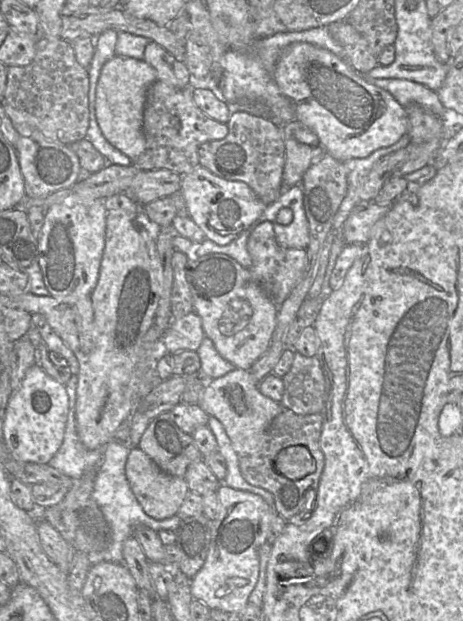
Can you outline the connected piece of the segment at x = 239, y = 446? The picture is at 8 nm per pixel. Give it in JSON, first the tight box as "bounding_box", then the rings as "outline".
{"bounding_box":[198,369,283,461],"outline":[[[235,369],[222,377],[209,380],[198,398],[198,405],[224,426],[239,461],[241,457],[246,457],[247,452],[253,452],[265,443],[271,423],[283,411],[279,402],[259,391],[260,381],[248,370]]]}

